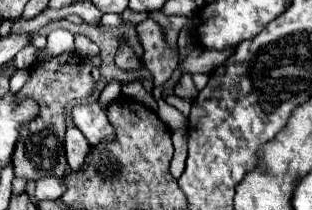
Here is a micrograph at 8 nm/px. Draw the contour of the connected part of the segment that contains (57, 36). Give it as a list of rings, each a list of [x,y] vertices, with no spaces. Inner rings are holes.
[[[55,29],[53,33],[47,35],[47,47],[43,51],[39,51],[35,61],[43,61],[55,55],[63,55],[63,53],[73,53],[73,33],[67,29]]]

